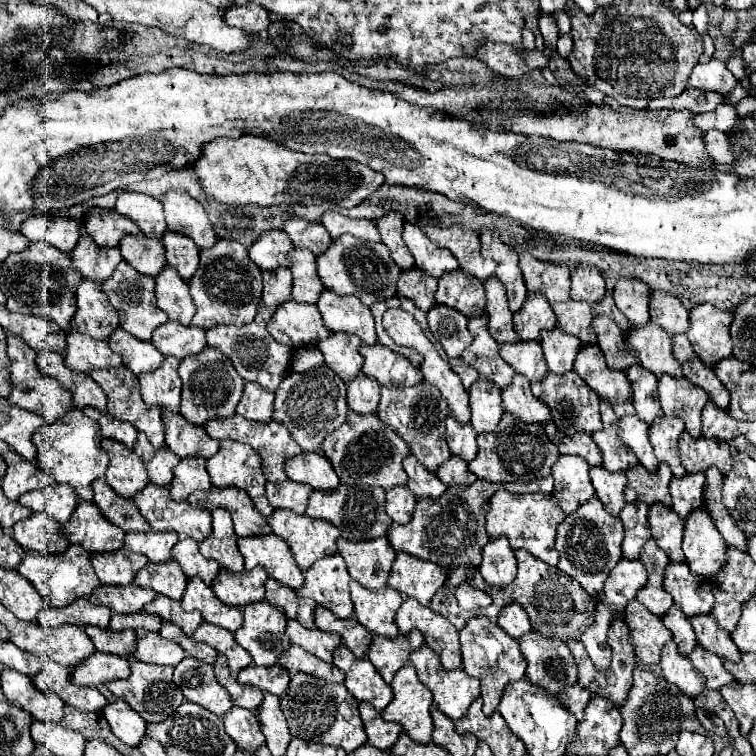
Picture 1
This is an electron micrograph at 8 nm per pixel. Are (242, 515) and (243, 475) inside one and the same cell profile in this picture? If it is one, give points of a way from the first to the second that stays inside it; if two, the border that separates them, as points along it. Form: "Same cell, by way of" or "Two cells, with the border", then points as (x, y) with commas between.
Two cells, with the border (212, 486), (218, 488), (236, 487), (237, 489), (245, 490), (247, 495), (253, 500), (257, 511), (268, 520)

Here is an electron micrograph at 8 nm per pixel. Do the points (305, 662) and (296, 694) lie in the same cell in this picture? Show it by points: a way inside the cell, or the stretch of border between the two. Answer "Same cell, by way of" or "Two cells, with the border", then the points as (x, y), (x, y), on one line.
Two cells, with the border (291, 675), (298, 672), (307, 673), (307, 675), (312, 675), (313, 677), (318, 677), (319, 679), (324, 679), (325, 681), (331, 683), (344, 684)

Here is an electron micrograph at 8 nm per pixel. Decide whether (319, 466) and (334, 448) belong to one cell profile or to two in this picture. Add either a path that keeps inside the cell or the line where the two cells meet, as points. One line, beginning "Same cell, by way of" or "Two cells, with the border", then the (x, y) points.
Two cells, with the border (323, 453), (326, 455), (326, 458), (329, 459), (329, 461), (333, 464), (334, 470), (337, 472), (337, 475), (339, 476), (340, 484)

